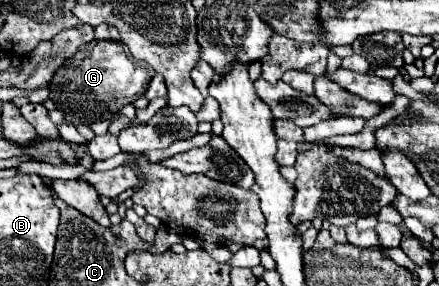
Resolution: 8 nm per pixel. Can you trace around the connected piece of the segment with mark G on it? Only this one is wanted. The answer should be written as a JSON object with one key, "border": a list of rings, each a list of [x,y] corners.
{"border":[[[92,41],[80,47],[72,59],[66,59],[66,63],[56,69],[48,89],[54,95],[50,99],[56,103],[56,109],[62,111],[72,125],[90,125],[96,121],[106,121],[124,105],[144,95],[150,79],[150,67],[128,59],[126,47],[122,43]]]}

